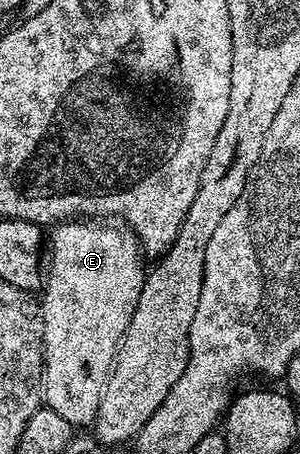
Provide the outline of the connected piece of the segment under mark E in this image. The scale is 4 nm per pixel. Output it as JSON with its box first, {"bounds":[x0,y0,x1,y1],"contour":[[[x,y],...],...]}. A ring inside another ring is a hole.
{"bounds":[40,220,144,427],"contour":[[[62,220],[53,227],[54,230],[48,234],[48,254],[50,250],[50,275],[45,275],[44,289],[41,291],[42,302],[40,298],[40,333],[42,336],[42,392],[44,402],[49,409],[60,412],[64,420],[68,420],[71,427],[78,426],[89,427],[94,421],[96,412],[100,408],[100,396],[106,387],[106,378],[110,374],[110,367],[114,365],[114,356],[118,352],[118,343],[121,342],[128,324],[132,320],[132,312],[136,312],[136,304],[140,300],[140,292],[144,281],[144,269],[142,270],[142,261],[144,255],[138,245],[138,240],[134,236],[133,230],[118,226],[106,226],[102,220],[78,220],[82,222],[66,222]]]}

